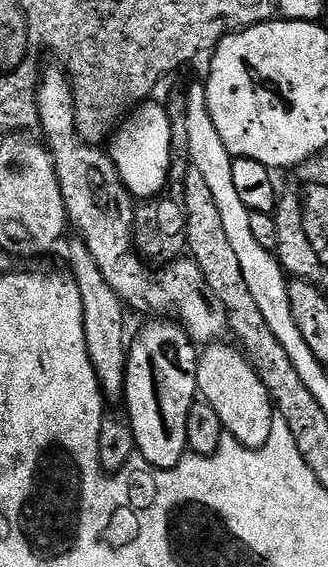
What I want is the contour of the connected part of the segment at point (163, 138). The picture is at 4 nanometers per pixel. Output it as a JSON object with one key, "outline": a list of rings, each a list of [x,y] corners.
{"outline":[[[150,100],[139,103],[116,129],[109,142],[109,153],[132,199],[146,200],[162,195],[167,190],[167,177],[171,175],[171,125],[167,107]]]}

